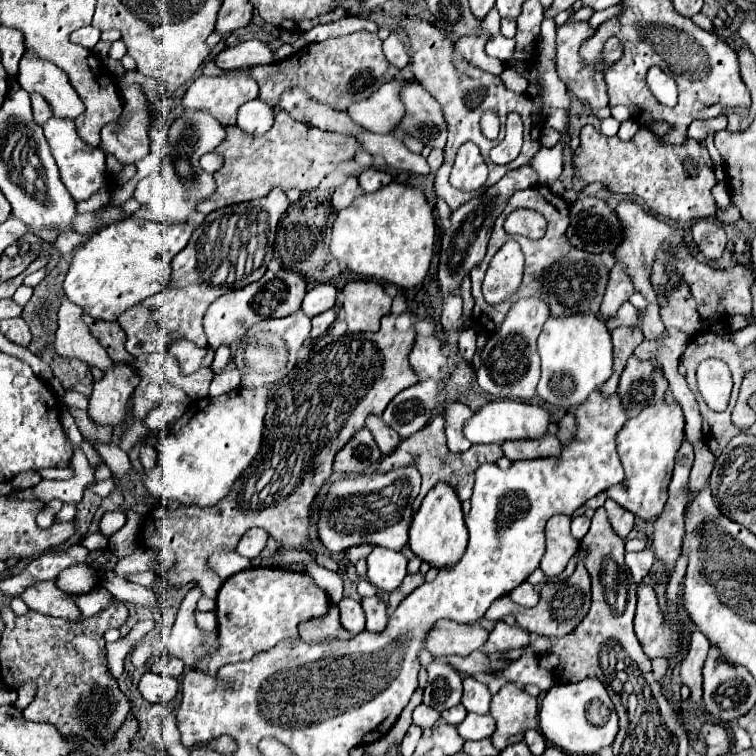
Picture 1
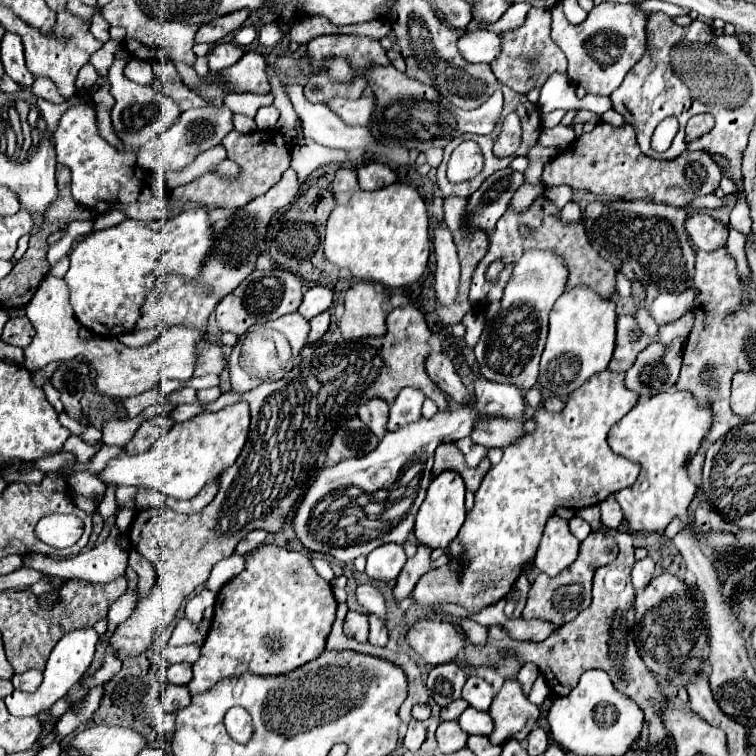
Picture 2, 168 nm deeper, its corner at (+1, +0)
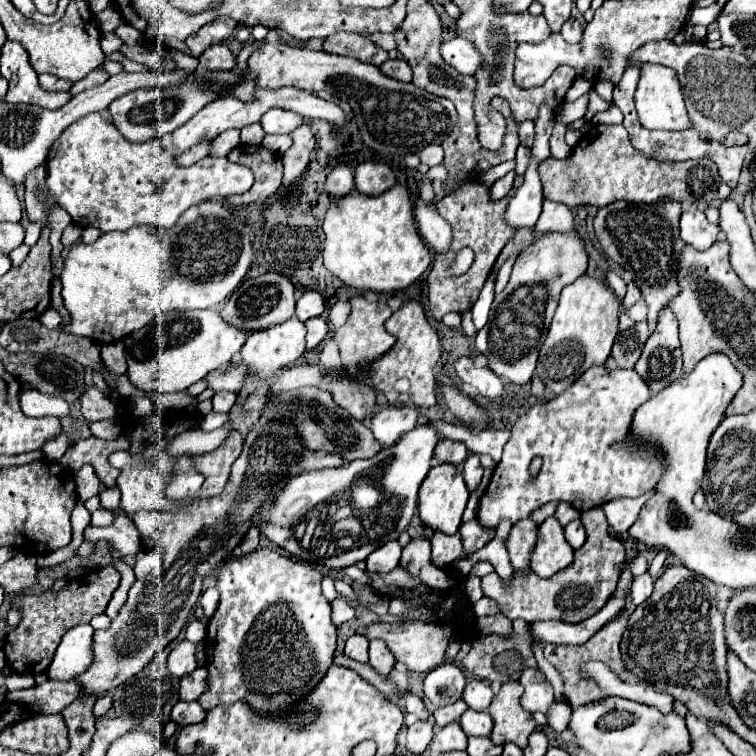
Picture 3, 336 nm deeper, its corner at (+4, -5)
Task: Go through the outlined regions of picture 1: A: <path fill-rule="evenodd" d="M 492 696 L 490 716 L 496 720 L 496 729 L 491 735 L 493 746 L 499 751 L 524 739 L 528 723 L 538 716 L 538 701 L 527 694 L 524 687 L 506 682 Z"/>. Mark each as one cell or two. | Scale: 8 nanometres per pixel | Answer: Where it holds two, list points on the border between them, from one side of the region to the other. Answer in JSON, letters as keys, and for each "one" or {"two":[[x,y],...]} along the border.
{"A":"one"}

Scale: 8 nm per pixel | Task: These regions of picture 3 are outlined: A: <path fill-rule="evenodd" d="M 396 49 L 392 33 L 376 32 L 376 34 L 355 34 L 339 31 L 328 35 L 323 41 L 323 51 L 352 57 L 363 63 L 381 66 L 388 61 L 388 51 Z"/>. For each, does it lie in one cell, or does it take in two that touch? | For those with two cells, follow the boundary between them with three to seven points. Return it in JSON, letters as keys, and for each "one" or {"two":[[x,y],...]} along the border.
{"A":{"two":[[363,35],[375,44],[387,51]]}}

